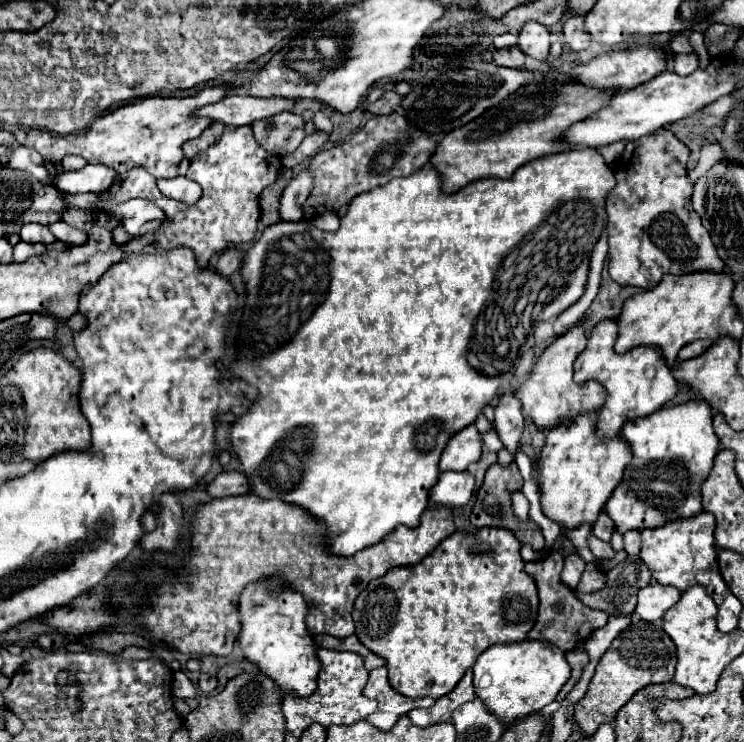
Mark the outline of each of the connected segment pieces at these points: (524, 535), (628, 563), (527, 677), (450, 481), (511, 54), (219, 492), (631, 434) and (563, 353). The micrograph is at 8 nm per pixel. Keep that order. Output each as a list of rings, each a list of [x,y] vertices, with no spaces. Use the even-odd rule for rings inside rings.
[[[493,464],[483,480],[483,486],[477,492],[475,498],[475,506],[471,512],[471,524],[481,528],[481,526],[495,526],[495,528],[507,528],[511,530],[523,544],[543,544],[543,534],[541,532],[531,532],[531,522],[521,522],[519,518],[513,518],[513,508],[511,508],[511,494],[513,490],[519,490],[523,486],[523,478],[519,474],[517,464],[509,464],[509,466],[501,466],[501,464]]]
[[[627,558],[607,572],[607,586],[601,592],[585,594],[575,591],[577,597],[590,608],[607,614],[633,614],[637,592],[651,582],[651,570],[639,558]]]
[[[529,638],[515,644],[495,644],[487,648],[473,666],[473,684],[477,696],[505,724],[525,718],[553,702],[569,676],[571,666],[559,648],[547,644],[545,640]]]
[[[443,472],[429,492],[429,504],[445,508],[461,508],[473,494],[475,478],[469,472]]]
[[[503,48],[503,50],[497,50],[493,54],[493,60],[495,64],[499,66],[507,66],[507,68],[521,68],[525,64],[525,56],[519,48]]]
[[[221,472],[211,484],[209,484],[209,494],[215,498],[227,498],[227,496],[241,496],[249,494],[249,480],[243,472]]]
[[[689,400],[677,406],[665,406],[651,416],[629,420],[621,436],[633,450],[633,460],[625,468],[621,484],[605,504],[605,512],[619,532],[657,528],[669,520],[689,518],[703,510],[701,486],[707,480],[719,438],[711,426],[713,412],[705,400]]]
[[[569,328],[563,336],[559,336],[553,344],[549,344],[543,354],[539,356],[533,374],[527,382],[523,382],[515,396],[523,402],[523,408],[527,416],[541,428],[553,428],[569,418],[575,418],[583,412],[591,412],[595,408],[603,406],[605,390],[597,380],[587,380],[587,384],[575,384],[573,380],[573,362],[579,354],[579,350],[585,348],[589,336],[583,332],[583,328]]]

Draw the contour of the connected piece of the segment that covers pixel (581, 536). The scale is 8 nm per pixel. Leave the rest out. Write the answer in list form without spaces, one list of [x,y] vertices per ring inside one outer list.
[[[583,522],[578,528],[563,528],[563,536],[569,538],[577,550],[577,554],[585,560],[585,562],[595,562],[595,556],[591,554],[591,550],[587,548],[587,538],[592,531],[592,526]]]

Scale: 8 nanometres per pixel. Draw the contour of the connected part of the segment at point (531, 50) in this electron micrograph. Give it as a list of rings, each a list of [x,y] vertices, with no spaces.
[[[527,22],[521,32],[519,32],[519,48],[523,48],[525,54],[537,58],[537,60],[547,60],[549,56],[549,46],[551,46],[551,32],[543,28],[539,22]]]

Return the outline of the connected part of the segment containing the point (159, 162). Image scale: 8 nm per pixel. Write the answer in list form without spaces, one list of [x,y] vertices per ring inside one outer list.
[[[229,84],[206,86],[193,96],[185,98],[155,96],[135,104],[125,104],[109,112],[107,116],[97,118],[91,128],[87,128],[87,132],[81,132],[73,138],[51,136],[43,130],[29,130],[25,146],[35,148],[43,156],[43,160],[51,164],[59,164],[65,154],[77,154],[91,164],[105,164],[117,174],[125,174],[133,166],[141,164],[147,166],[147,170],[155,174],[155,178],[175,178],[179,176],[179,162],[183,160],[183,144],[199,136],[211,124],[211,120],[199,120],[199,116],[195,116],[195,110],[209,102],[223,100],[229,90]]]

